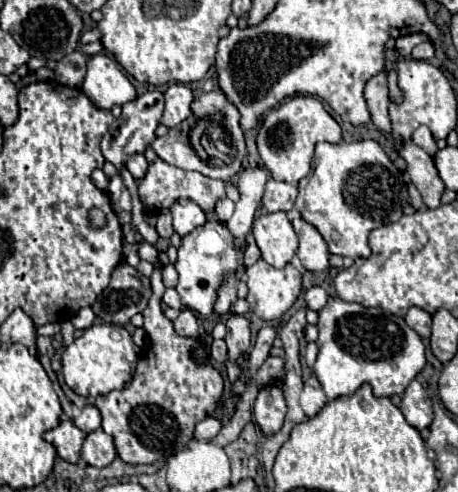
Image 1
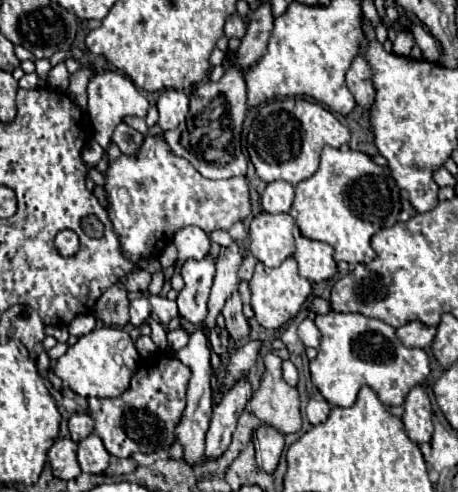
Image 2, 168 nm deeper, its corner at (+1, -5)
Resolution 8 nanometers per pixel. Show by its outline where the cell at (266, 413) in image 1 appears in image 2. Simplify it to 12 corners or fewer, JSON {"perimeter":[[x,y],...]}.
{"perimeter":[[268,424],[256,430],[256,460],[274,472],[284,434]]}

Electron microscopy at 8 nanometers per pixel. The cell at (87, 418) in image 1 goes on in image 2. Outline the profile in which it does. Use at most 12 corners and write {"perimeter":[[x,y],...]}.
{"perimeter":[[74,414],[70,436],[80,442],[94,432],[90,414]]}

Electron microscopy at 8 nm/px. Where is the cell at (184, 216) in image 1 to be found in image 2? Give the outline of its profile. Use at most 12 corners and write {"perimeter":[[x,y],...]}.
{"perimeter":[[198,226],[174,234],[178,260],[200,260],[210,250],[208,234]]}

